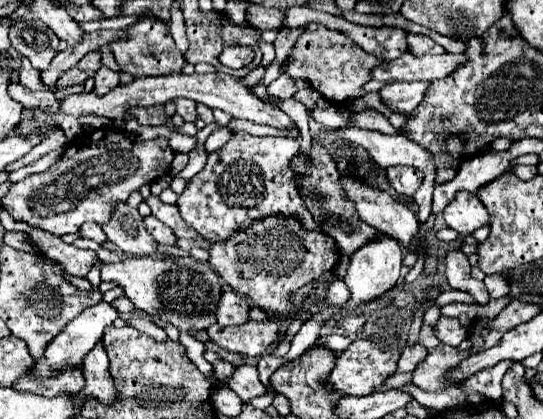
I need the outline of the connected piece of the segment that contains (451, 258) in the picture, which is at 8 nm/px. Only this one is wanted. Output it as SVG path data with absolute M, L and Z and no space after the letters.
M456 249L456 251L448 251L444 255L444 267L446 267L446 279L450 283L450 287L460 289L460 291L468 291L476 303L488 303L488 291L484 287L482 281L476 281L470 275L470 263L468 257Z

